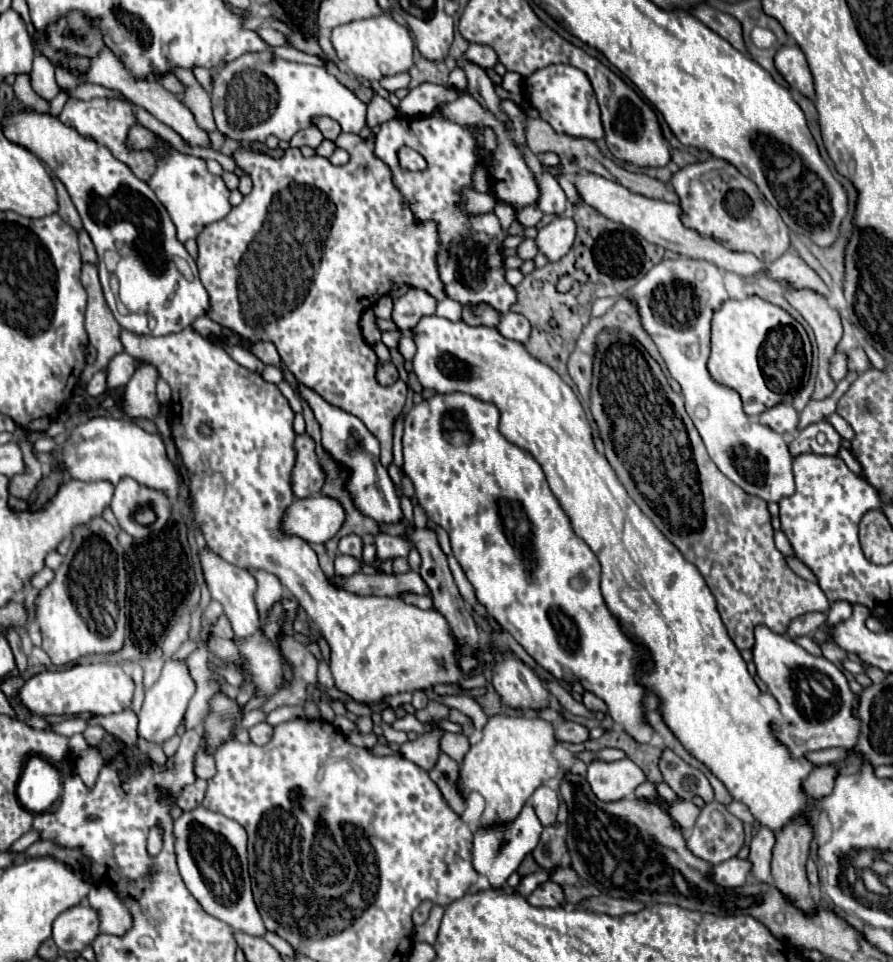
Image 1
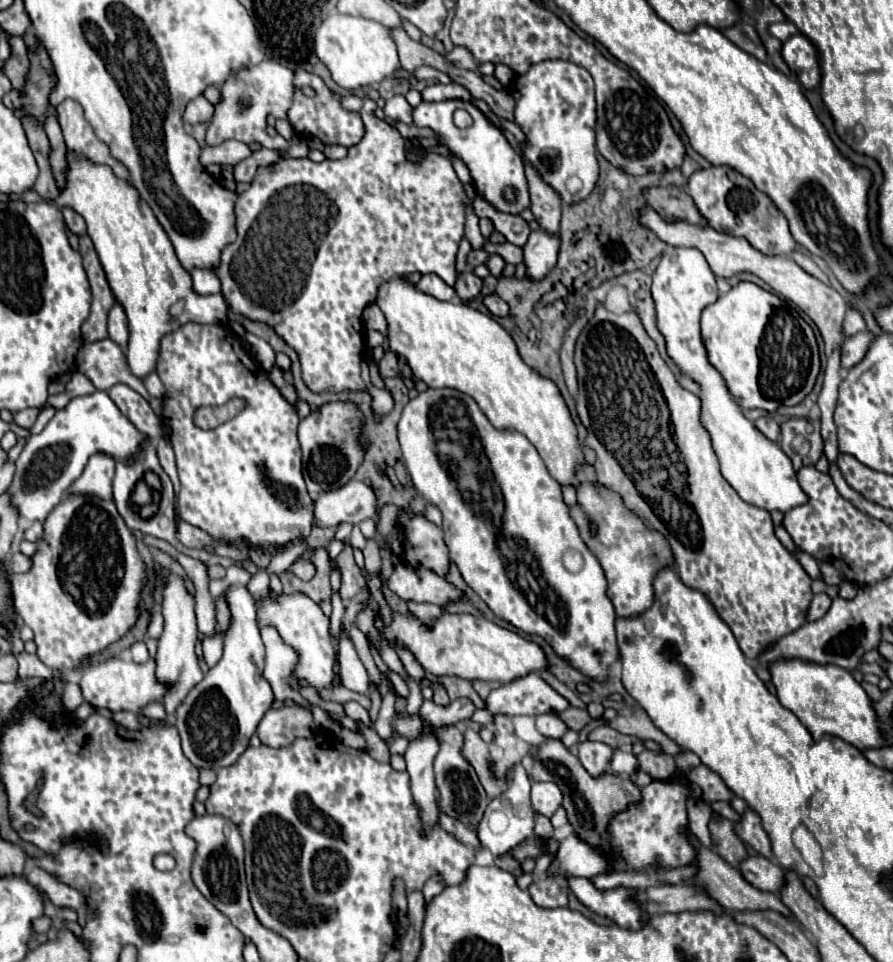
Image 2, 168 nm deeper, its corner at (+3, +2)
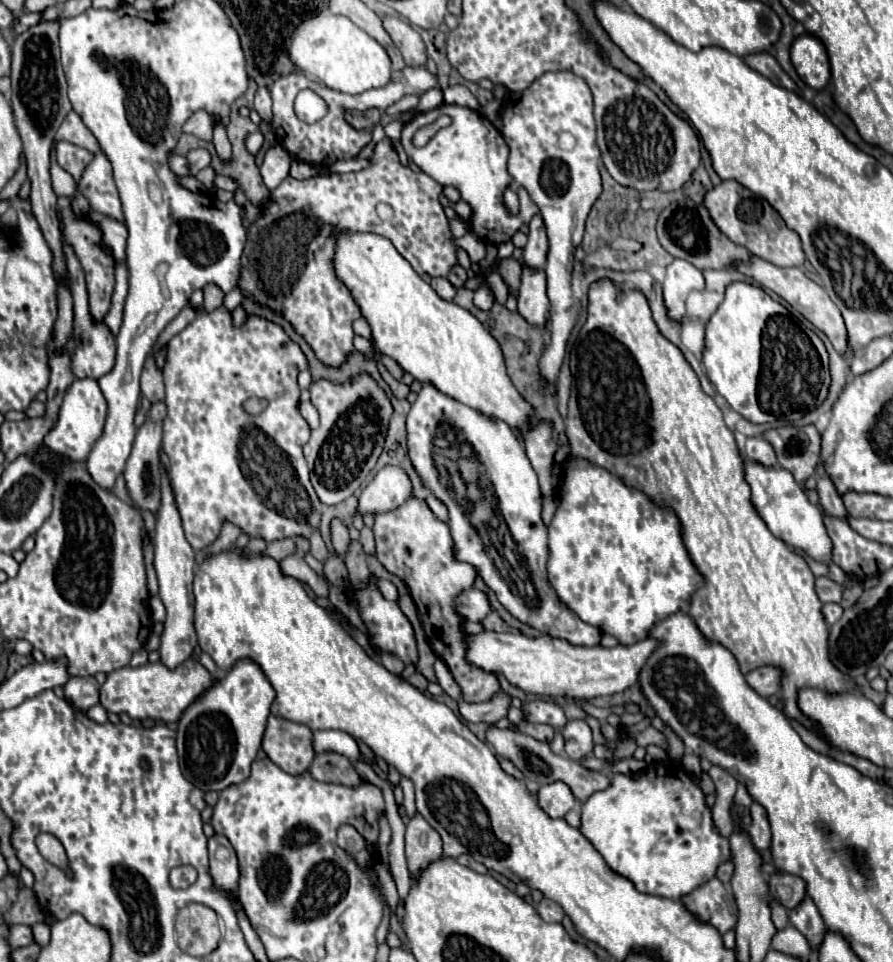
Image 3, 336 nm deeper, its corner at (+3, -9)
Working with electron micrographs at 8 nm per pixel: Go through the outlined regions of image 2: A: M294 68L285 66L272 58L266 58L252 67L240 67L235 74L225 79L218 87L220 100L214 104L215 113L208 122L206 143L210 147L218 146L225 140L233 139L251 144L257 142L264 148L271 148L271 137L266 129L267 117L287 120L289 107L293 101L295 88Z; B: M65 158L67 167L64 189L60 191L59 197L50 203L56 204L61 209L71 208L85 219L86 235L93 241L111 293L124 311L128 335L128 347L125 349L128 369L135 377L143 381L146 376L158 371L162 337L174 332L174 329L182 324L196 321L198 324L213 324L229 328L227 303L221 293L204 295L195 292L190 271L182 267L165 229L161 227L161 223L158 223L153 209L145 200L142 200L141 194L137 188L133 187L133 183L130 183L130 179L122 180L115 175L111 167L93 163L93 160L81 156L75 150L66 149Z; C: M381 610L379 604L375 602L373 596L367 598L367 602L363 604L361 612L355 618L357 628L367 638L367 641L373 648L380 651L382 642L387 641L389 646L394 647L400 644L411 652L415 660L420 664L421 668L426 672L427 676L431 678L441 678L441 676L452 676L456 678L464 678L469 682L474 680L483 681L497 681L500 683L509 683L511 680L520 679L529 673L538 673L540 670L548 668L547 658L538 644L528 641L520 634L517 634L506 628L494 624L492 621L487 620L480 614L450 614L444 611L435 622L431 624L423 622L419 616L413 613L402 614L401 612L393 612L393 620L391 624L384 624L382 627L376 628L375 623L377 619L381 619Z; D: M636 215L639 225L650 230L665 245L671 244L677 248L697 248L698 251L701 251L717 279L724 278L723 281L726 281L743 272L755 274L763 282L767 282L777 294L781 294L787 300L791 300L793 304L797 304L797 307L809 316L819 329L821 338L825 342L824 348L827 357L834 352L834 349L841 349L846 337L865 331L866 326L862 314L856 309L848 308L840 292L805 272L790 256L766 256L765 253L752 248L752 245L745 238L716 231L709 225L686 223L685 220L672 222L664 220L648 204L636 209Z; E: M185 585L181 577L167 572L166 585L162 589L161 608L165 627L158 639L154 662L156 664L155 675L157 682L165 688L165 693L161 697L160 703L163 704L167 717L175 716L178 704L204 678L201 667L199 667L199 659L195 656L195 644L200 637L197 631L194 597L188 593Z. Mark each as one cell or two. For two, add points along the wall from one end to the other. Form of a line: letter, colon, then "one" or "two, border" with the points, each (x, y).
A: one
B: one
C: one
D: two, border (849, 308), (845, 312), (841, 325), (841, 331), (846, 336)
E: one

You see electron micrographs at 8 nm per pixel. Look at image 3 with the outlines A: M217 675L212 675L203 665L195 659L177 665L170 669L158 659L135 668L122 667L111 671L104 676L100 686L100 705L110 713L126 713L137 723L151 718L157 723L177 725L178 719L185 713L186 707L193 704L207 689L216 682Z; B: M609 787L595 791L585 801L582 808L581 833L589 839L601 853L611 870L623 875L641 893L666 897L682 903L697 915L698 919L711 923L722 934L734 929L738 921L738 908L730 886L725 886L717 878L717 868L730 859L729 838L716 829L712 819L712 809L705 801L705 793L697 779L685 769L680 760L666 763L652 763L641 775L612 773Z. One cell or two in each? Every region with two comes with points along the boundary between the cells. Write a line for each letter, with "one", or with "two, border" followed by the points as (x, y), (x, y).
A: one
B: two, border (715, 876), (697, 886), (681, 899)

